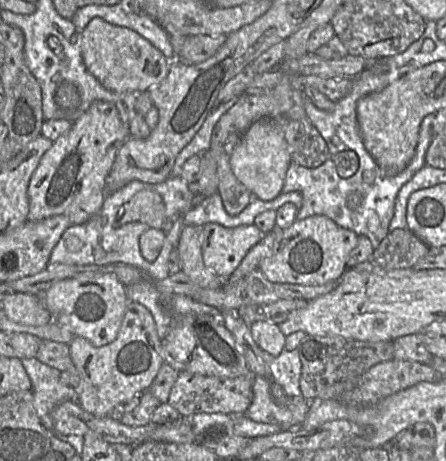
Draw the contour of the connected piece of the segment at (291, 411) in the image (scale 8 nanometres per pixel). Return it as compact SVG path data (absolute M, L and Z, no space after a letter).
M256 376L252 402L243 414L255 422L278 425L283 431L295 429L304 421L312 400L286 396L278 402L271 394L268 380L275 384L270 378Z

